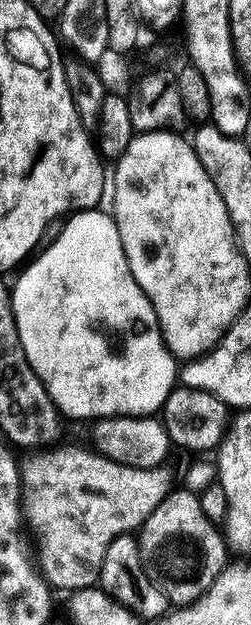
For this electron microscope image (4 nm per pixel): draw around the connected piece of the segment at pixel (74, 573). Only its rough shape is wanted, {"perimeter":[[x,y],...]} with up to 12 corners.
{"perimeter":[[96,450],[20,461],[50,589],[100,581],[115,538],[174,491],[168,467]]}

